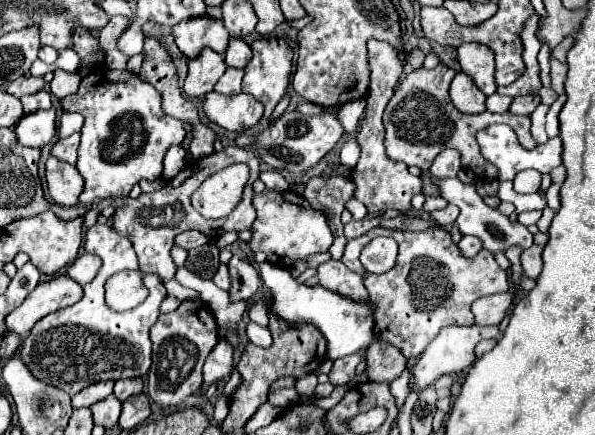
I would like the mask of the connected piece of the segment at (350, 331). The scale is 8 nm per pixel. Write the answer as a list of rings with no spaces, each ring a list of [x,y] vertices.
[[[268,261],[258,263],[258,269],[260,269],[260,277],[262,277],[264,285],[272,293],[272,311],[276,315],[282,315],[282,319],[286,319],[288,323],[294,323],[294,325],[314,323],[322,331],[322,335],[328,343],[326,353],[328,353],[330,361],[356,353],[358,349],[364,349],[366,345],[372,343],[372,339],[374,339],[372,303],[354,303],[352,299],[336,295],[334,291],[326,291],[324,287],[302,285],[302,283],[294,281],[294,277],[290,275],[288,269],[282,269]]]

